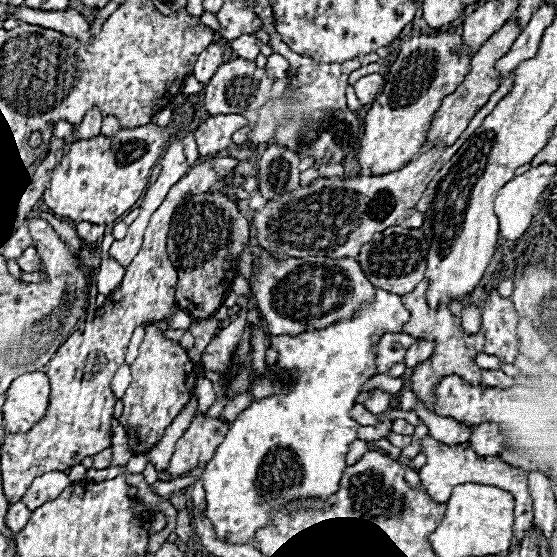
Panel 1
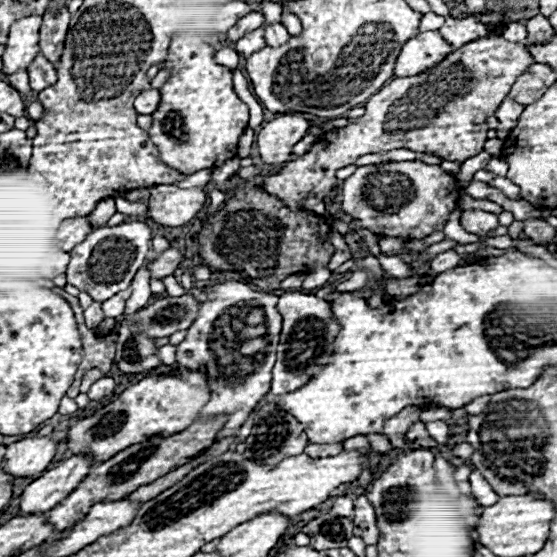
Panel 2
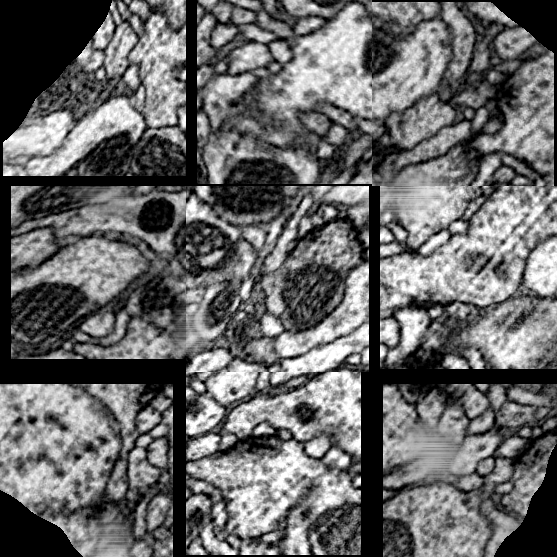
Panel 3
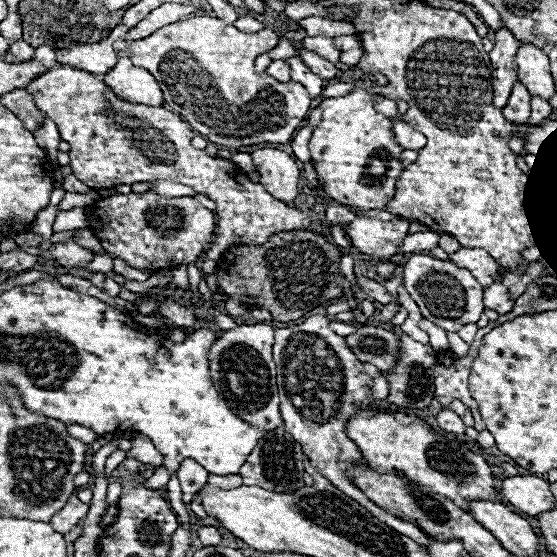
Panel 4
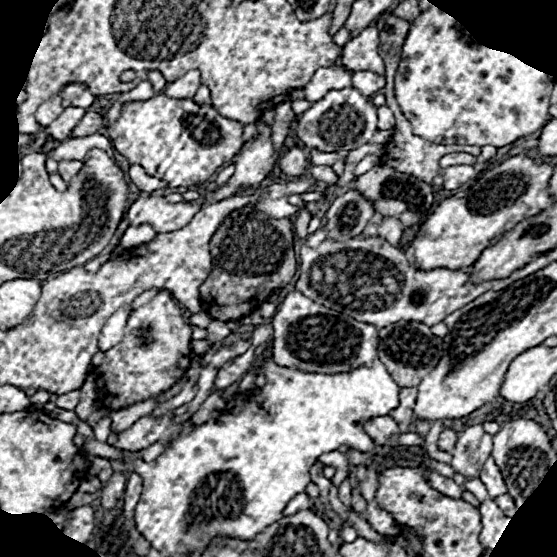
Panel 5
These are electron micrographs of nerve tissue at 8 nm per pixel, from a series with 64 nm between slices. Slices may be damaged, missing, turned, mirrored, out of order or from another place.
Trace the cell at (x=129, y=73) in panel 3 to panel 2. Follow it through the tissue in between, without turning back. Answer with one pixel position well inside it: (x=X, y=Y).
(x=343, y=506)

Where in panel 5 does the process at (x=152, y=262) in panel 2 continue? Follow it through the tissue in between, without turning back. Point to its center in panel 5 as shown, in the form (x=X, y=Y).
(x=54, y=349)

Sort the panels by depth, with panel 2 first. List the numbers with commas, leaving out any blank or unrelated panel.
2, 4, 5, 1, 3

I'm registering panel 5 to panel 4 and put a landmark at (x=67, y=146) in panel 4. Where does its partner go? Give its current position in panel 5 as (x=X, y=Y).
(x=35, y=387)

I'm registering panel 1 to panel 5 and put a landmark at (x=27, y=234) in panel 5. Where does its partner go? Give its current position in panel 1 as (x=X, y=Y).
(x=16, y=331)

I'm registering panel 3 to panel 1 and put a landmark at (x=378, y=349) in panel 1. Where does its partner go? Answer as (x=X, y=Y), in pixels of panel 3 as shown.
(x=224, y=97)

